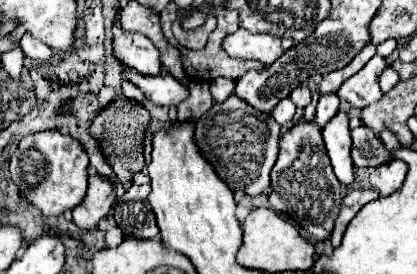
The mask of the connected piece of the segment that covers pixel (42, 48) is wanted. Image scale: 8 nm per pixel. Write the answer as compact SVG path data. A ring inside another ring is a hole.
M24 34L22 40L20 40L20 44L22 44L22 50L24 50L24 54L28 58L34 58L36 62L50 62L52 60L50 48L46 48L46 44L42 44L40 40L34 40L32 36Z

